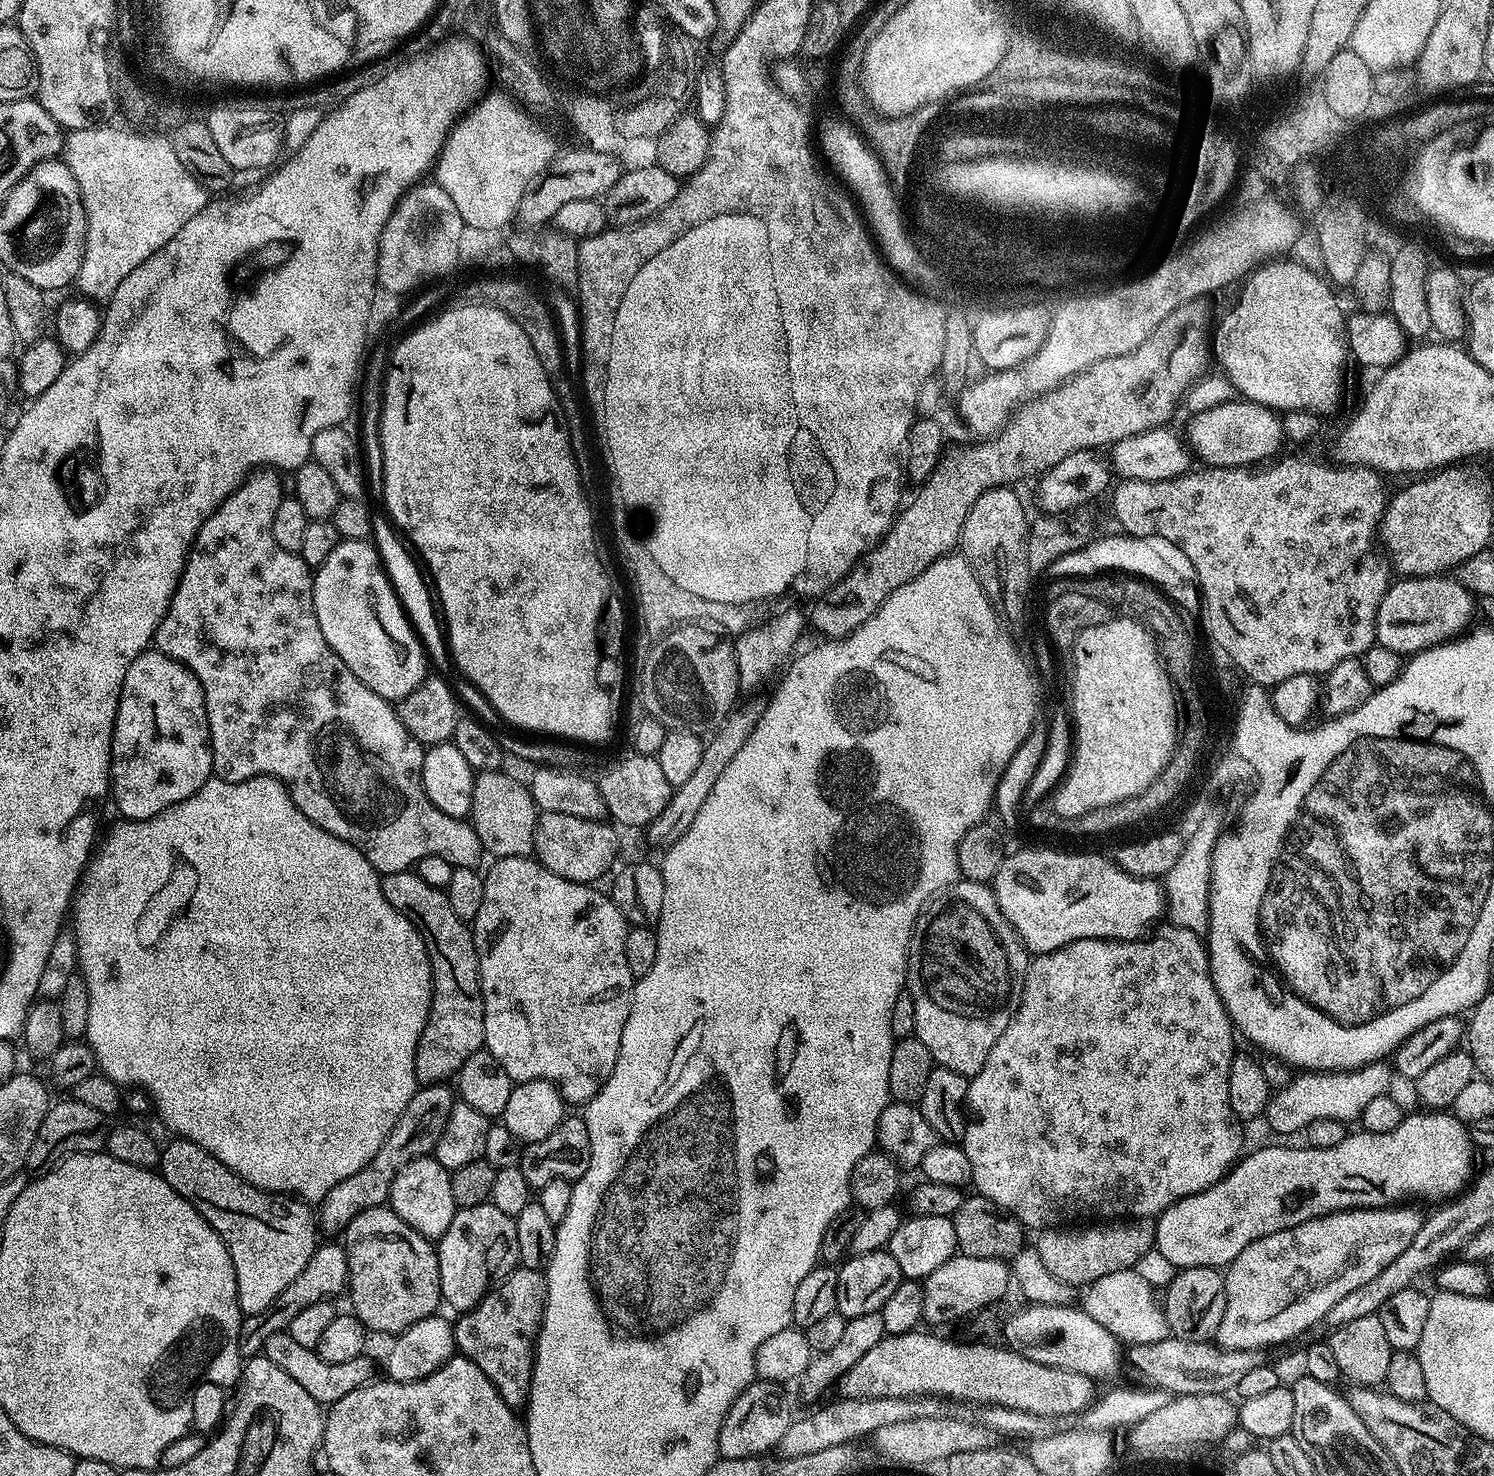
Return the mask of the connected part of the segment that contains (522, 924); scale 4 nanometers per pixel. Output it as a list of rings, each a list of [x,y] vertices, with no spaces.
[[[502,856],[493,859],[491,863],[488,872],[483,873],[482,906],[478,906],[478,914],[470,922],[480,963],[480,989],[484,999],[484,1048],[500,1063],[502,1070],[510,1074],[514,1082],[548,1080],[555,1084],[569,1105],[587,1105],[588,1101],[599,1094],[601,1086],[612,1077],[622,1042],[622,1026],[626,1026],[626,1018],[630,1014],[634,977],[626,964],[625,955],[626,934],[630,925],[611,895],[604,893],[603,896],[599,887],[590,884],[570,882],[554,874],[554,870],[546,870],[546,866],[532,856]]]

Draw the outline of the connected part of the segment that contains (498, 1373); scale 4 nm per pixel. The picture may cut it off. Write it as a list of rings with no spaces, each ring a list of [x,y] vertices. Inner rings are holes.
[[[517,1267],[505,1280],[493,1287],[487,1296],[483,1296],[480,1303],[470,1311],[463,1313],[454,1324],[456,1333],[456,1347],[459,1355],[464,1356],[498,1390],[502,1402],[513,1410],[520,1410],[528,1403],[528,1391],[532,1385],[532,1362],[536,1351],[536,1338],[540,1334],[540,1322],[544,1318],[544,1301],[546,1299],[546,1276],[543,1271],[535,1268]]]

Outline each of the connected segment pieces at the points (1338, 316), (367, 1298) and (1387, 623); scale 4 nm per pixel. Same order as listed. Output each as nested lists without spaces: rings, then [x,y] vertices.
[[[1280,258],[1257,269],[1250,276],[1249,291],[1243,294],[1240,312],[1218,329],[1218,348],[1214,360],[1221,364],[1223,375],[1232,382],[1233,389],[1243,399],[1279,410],[1315,412],[1327,418],[1340,404],[1344,392],[1344,367],[1350,364],[1346,339],[1346,312],[1336,301],[1333,285],[1319,271],[1311,272],[1304,264]]]
[[[381,1206],[362,1210],[362,1214],[355,1216],[350,1226],[344,1228],[342,1247],[348,1263],[346,1296],[352,1299],[351,1311],[362,1321],[369,1333],[405,1332],[410,1326],[414,1326],[414,1322],[433,1315],[439,1309],[436,1307],[441,1307],[437,1245],[427,1236],[418,1234],[418,1230],[406,1226],[406,1222],[402,1222],[402,1218],[398,1218],[398,1214],[394,1214],[391,1207]]]
[[[1441,574],[1439,576],[1409,576],[1397,581],[1397,584],[1396,581],[1389,583],[1376,615],[1376,643],[1386,646],[1386,650],[1394,650],[1399,652],[1401,657],[1408,658],[1415,653],[1424,652],[1428,648],[1436,648],[1440,644],[1457,639],[1469,627],[1467,624],[1472,620],[1472,611],[1475,610],[1477,601],[1472,593],[1461,586],[1459,580]]]

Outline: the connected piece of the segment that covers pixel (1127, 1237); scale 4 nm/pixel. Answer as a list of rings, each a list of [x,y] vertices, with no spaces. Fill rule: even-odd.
[[[1136,1218],[1131,1222],[1092,1222],[1087,1226],[1053,1226],[1043,1229],[1034,1241],[1036,1259],[1056,1280],[1064,1284],[1091,1286],[1098,1278],[1118,1270],[1135,1269],[1136,1263],[1156,1242],[1156,1226],[1151,1219]]]

